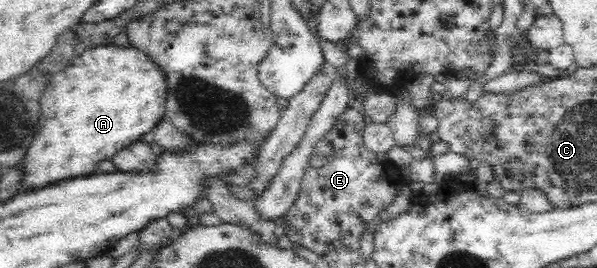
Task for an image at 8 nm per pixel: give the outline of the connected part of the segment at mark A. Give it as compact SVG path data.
M114 44L100 45L86 49L80 56L73 58L71 65L66 66L62 71L56 72L51 76L49 85L46 87L46 92L42 95L40 100L40 119L38 121L39 129L36 132L34 141L32 141L32 145L30 145L30 149L28 149L26 158L22 159L23 163L20 165L21 169L26 170L26 179L24 179L24 187L22 187L23 191L38 188L39 186L48 186L60 180L97 173L96 165L100 161L111 160L117 151L120 151L131 143L138 142L144 133L148 133L148 131L154 129L162 119L166 118L168 95L168 78L166 78L166 73L144 50L137 49L136 46L118 47L118 45Z

